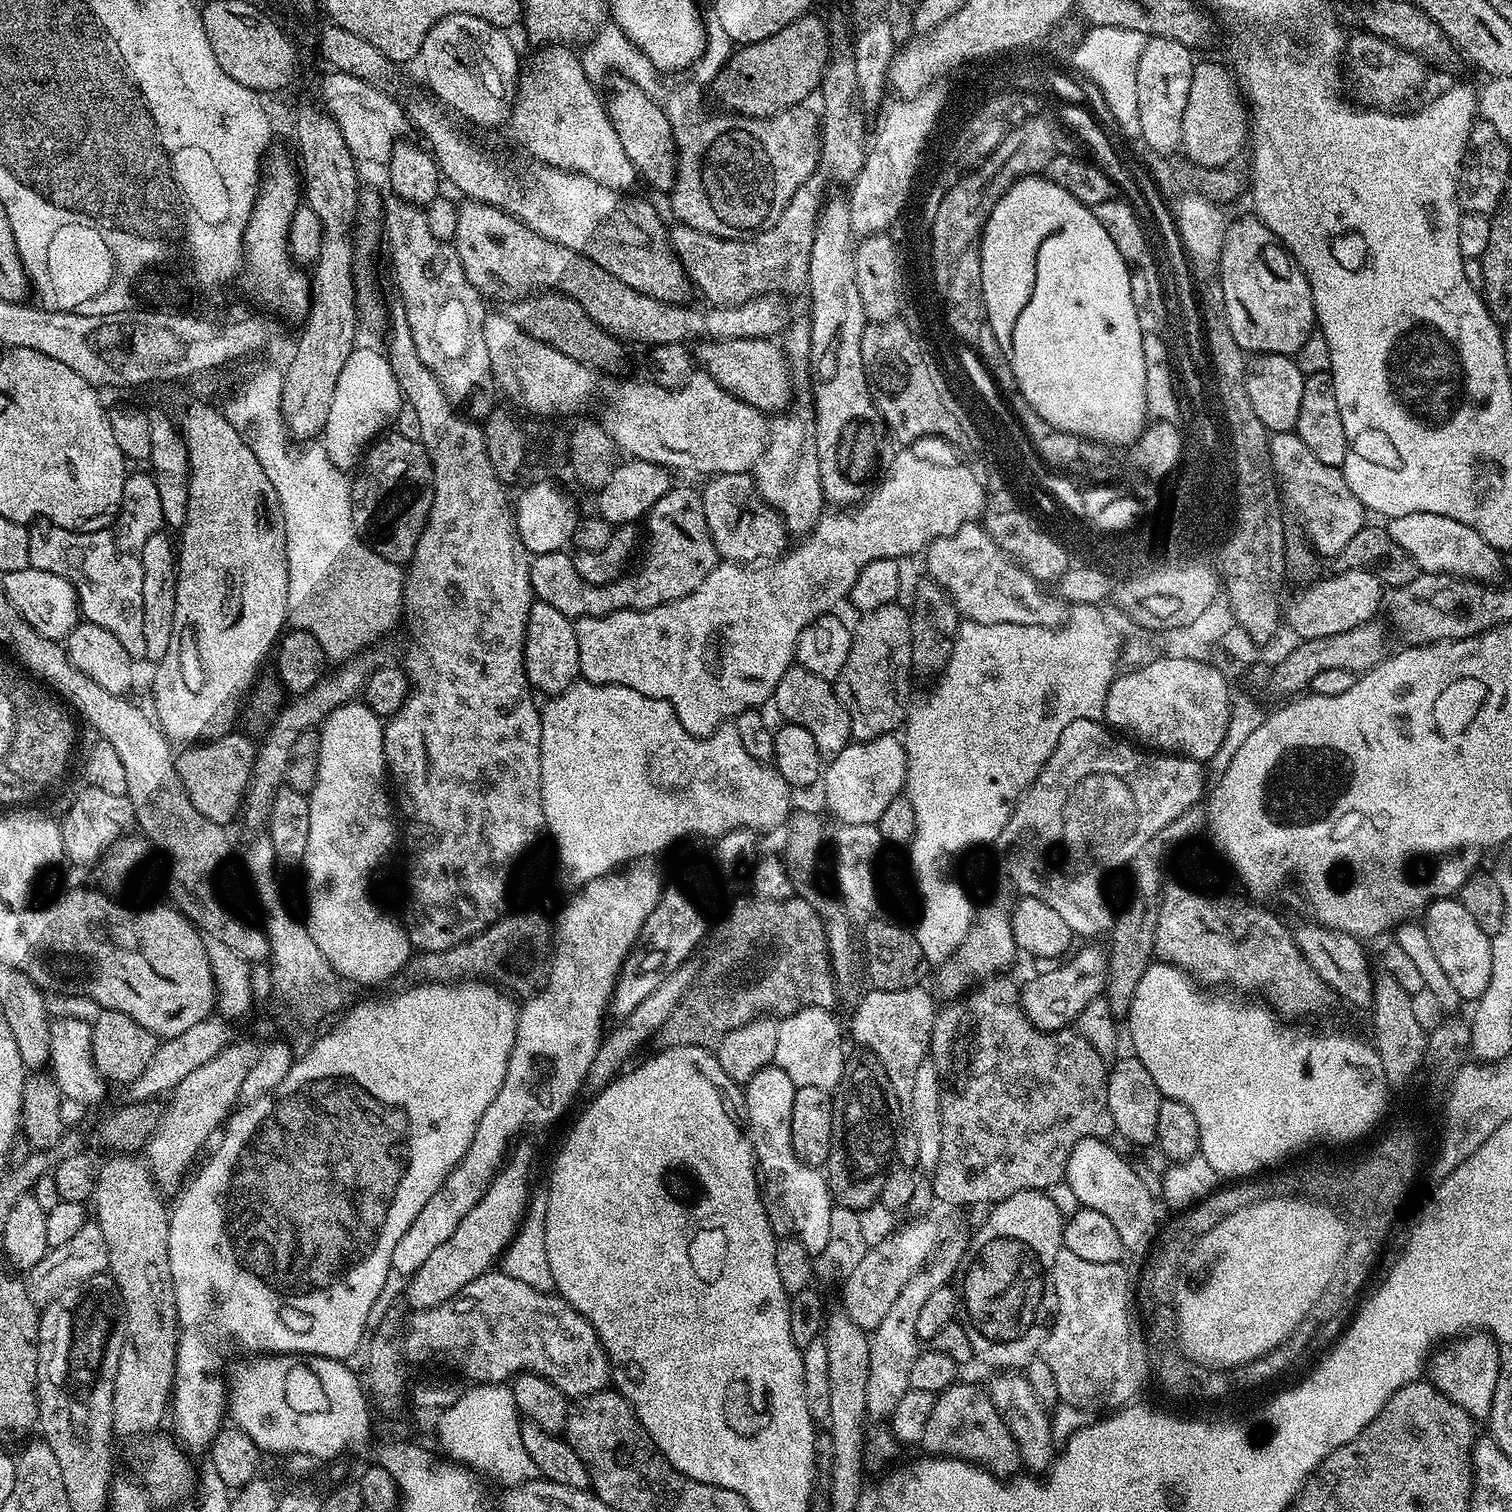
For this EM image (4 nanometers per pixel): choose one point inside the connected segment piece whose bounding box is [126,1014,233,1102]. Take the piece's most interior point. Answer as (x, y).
(174, 1058)

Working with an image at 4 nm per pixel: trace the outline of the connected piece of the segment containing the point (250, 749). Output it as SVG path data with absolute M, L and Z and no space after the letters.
M229 734L219 740L209 740L188 746L184 753L176 756L178 778L190 798L194 802L194 810L210 822L218 822L225 826L231 825L231 820L241 815L244 794L252 777L252 763L256 761L257 745L252 744L248 736Z

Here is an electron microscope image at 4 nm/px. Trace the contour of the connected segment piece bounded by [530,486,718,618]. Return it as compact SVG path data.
M674 486L654 502L646 517L647 524L648 557L633 576L625 574L610 584L591 584L576 573L575 559L567 556L567 551L533 555L530 560L533 597L554 606L554 610L562 610L569 618L579 618L608 616L623 608L645 612L648 608L686 598L698 590L698 586L706 582L706 574L710 574L718 563L714 538L702 510L701 493L697 489L695 492L692 488Z

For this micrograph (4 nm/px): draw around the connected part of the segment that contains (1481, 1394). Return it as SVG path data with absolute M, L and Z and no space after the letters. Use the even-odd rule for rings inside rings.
M1482 1332L1465 1334L1431 1353L1426 1376L1439 1392L1450 1398L1450 1402L1462 1406L1462 1410L1474 1418L1484 1418L1494 1400L1494 1386L1498 1386L1501 1359L1501 1345L1491 1336Z

